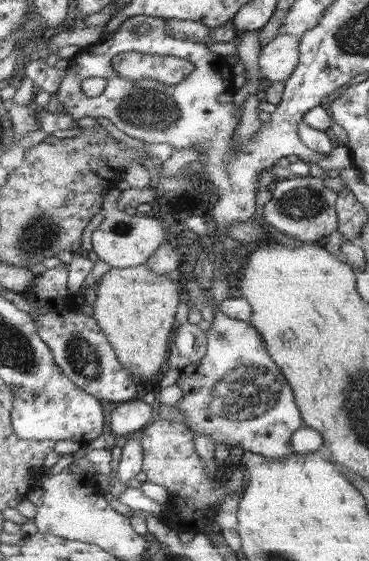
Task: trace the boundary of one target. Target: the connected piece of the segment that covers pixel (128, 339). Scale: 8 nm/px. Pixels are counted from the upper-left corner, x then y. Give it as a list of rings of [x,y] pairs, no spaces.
[[[173,237],[164,241],[148,262],[130,268],[112,267],[97,284],[93,316],[111,340],[119,359],[145,381],[158,374],[167,362],[172,334],[176,329],[176,310],[180,304],[180,290],[168,274],[183,266],[183,258],[176,250]]]

